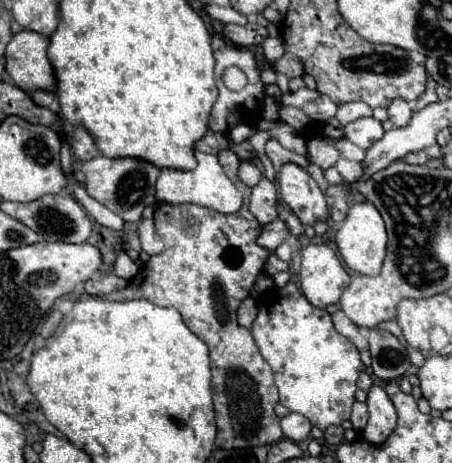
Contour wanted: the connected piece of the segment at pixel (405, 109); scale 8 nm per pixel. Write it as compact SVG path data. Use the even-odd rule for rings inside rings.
M395 99L395 101L387 107L387 111L389 111L389 119L391 119L397 127L405 127L405 125L409 123L411 115L413 115L413 109L411 109L411 105L409 105L405 99Z

